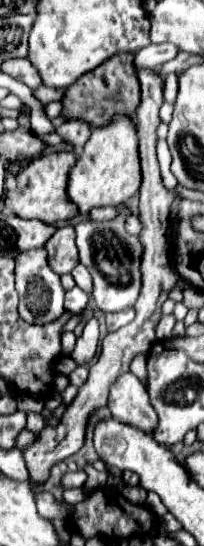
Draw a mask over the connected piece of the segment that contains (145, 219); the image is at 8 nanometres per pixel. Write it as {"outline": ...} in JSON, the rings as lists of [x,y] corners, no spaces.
{"outline":[[[144,69],[138,73],[138,81],[140,81],[140,89],[142,89],[140,107],[136,113],[136,125],[138,125],[140,161],[142,161],[140,221],[142,221],[144,229],[140,233],[140,239],[144,243],[144,259],[142,259],[142,291],[140,291],[140,299],[134,305],[136,319],[128,327],[122,327],[120,331],[106,335],[106,339],[102,341],[102,353],[100,353],[98,361],[90,367],[88,381],[80,387],[76,399],[68,405],[60,425],[44,427],[40,431],[40,443],[36,443],[36,447],[28,447],[28,451],[24,451],[30,479],[34,483],[44,483],[48,479],[52,465],[56,465],[58,461],[76,453],[84,445],[88,419],[94,411],[106,407],[112,383],[120,375],[130,371],[130,363],[138,353],[150,353],[152,345],[156,343],[156,325],[162,319],[162,303],[168,299],[170,291],[174,289],[174,285],[178,281],[178,273],[172,269],[174,267],[172,265],[174,245],[172,245],[172,231],[170,231],[170,221],[168,221],[168,207],[170,207],[174,195],[166,191],[166,187],[160,179],[160,169],[158,169],[158,159],[156,159],[156,127],[160,123],[158,109],[164,101],[162,99],[162,77],[158,77],[156,71],[152,71],[152,69]]]}

